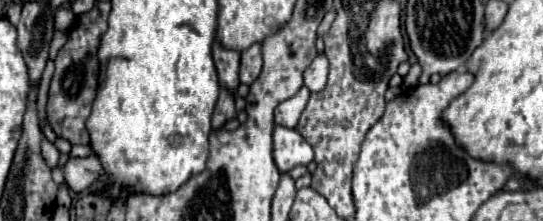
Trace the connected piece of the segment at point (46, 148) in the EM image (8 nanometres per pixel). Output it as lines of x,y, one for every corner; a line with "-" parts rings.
42,141
42,157
44,157
44,161
48,163
48,167
50,169
54,169
56,165
58,165
58,157
60,157
60,153
58,153
58,149
50,143
50,141

